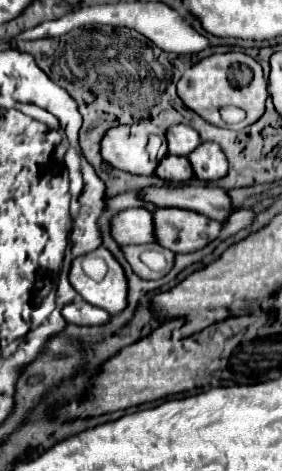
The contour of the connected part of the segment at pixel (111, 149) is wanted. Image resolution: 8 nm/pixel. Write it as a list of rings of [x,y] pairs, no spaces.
[[[145,122],[111,128],[101,140],[103,160],[109,162],[113,168],[125,170],[129,174],[143,174],[143,176],[155,174],[159,160],[157,162],[149,160],[145,150],[147,134],[151,130],[153,126]]]

